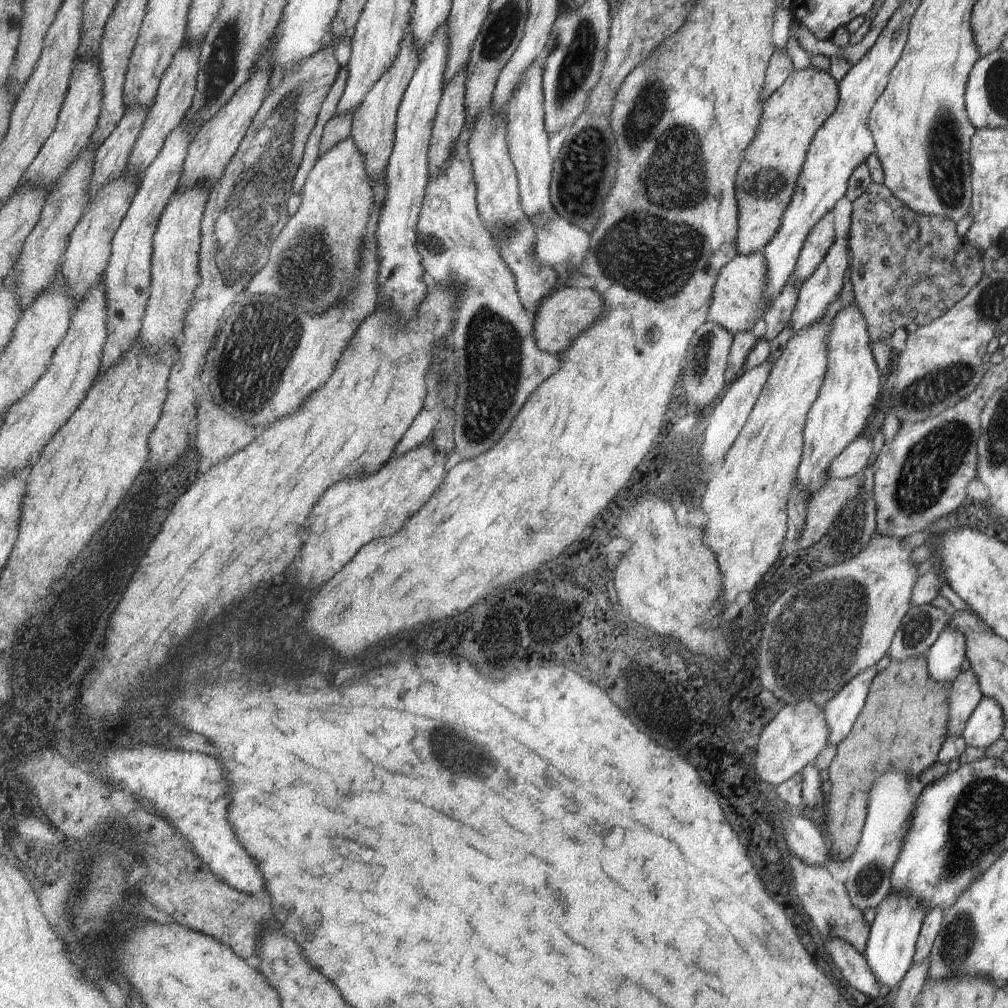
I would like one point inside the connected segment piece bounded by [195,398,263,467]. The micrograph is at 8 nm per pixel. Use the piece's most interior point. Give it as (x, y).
(219, 436)

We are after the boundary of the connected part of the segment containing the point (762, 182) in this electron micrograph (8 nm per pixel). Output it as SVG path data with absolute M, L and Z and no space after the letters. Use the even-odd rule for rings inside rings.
M809 66L791 71L783 84L761 102L759 128L754 140L745 148L735 176L737 254L762 252L762 248L775 236L794 191L809 143L815 131L835 110L837 101L836 80L827 71Z

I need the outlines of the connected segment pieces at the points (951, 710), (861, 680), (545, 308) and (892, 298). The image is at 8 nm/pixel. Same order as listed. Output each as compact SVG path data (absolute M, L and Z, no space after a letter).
M971 669L961 671L948 690L948 725L946 736L960 735L967 717L982 696L978 680Z
M876 664L859 671L821 706L828 728L827 744L835 746L847 736L863 708L869 685L877 672Z
M570 287L555 292L547 300L544 300L542 308L535 315L535 336L539 348L543 352L561 356L570 350L575 340L583 335L601 319L605 312L605 302L599 291L595 288Z
M869 183L867 190L853 200L850 216L849 276L854 304L866 324L870 344L887 342L895 329L905 329L909 324L922 326L939 318L959 302L985 273L981 252L956 233L951 221L945 217L917 214L897 200L882 183Z

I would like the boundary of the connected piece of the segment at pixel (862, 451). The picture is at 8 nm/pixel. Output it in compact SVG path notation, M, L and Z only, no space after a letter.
M861 433L829 463L828 480L859 474L867 464L869 456L871 456L871 439Z

